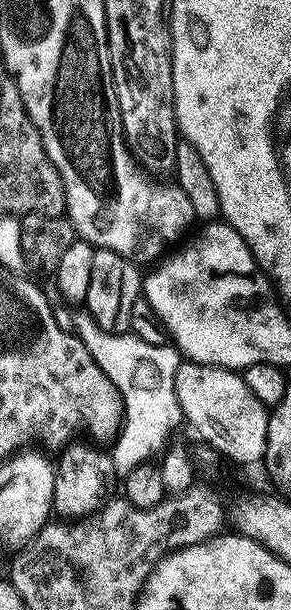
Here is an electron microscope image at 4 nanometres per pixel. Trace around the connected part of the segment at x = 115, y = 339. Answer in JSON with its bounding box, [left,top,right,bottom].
[72,309,183,473]

